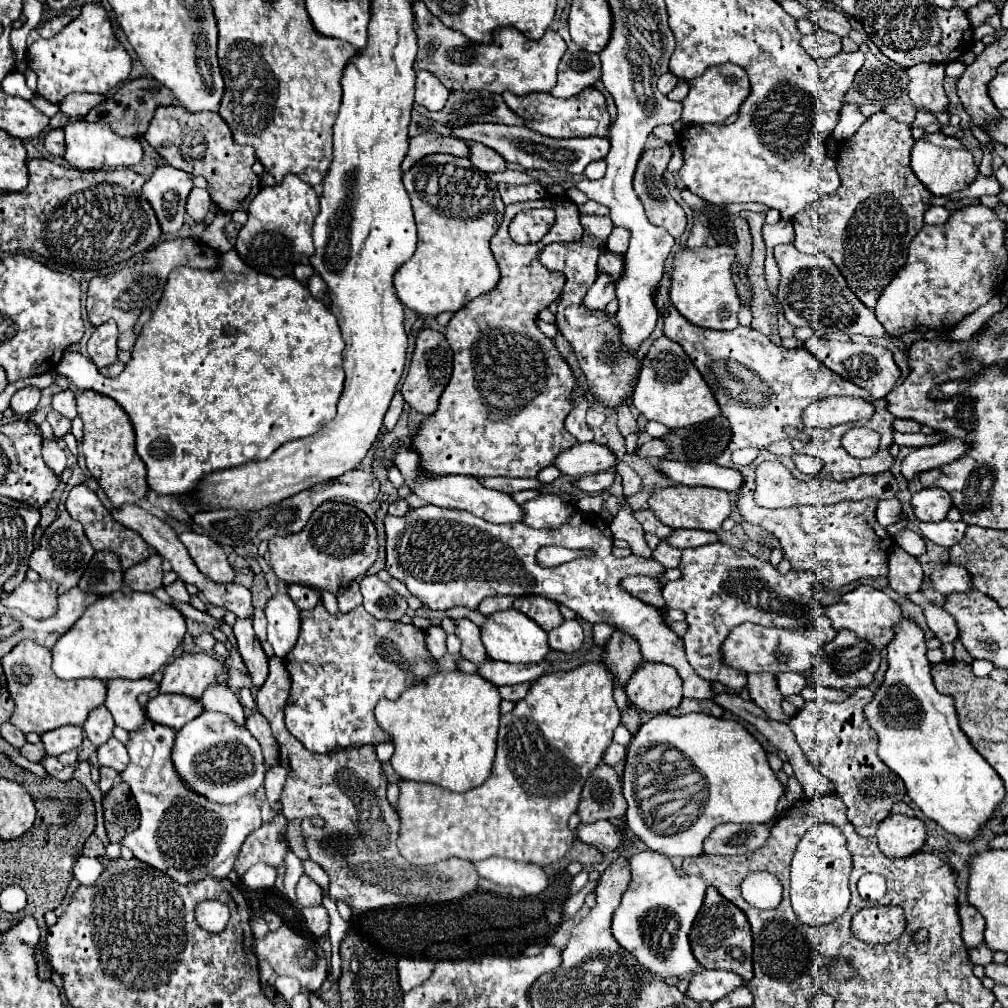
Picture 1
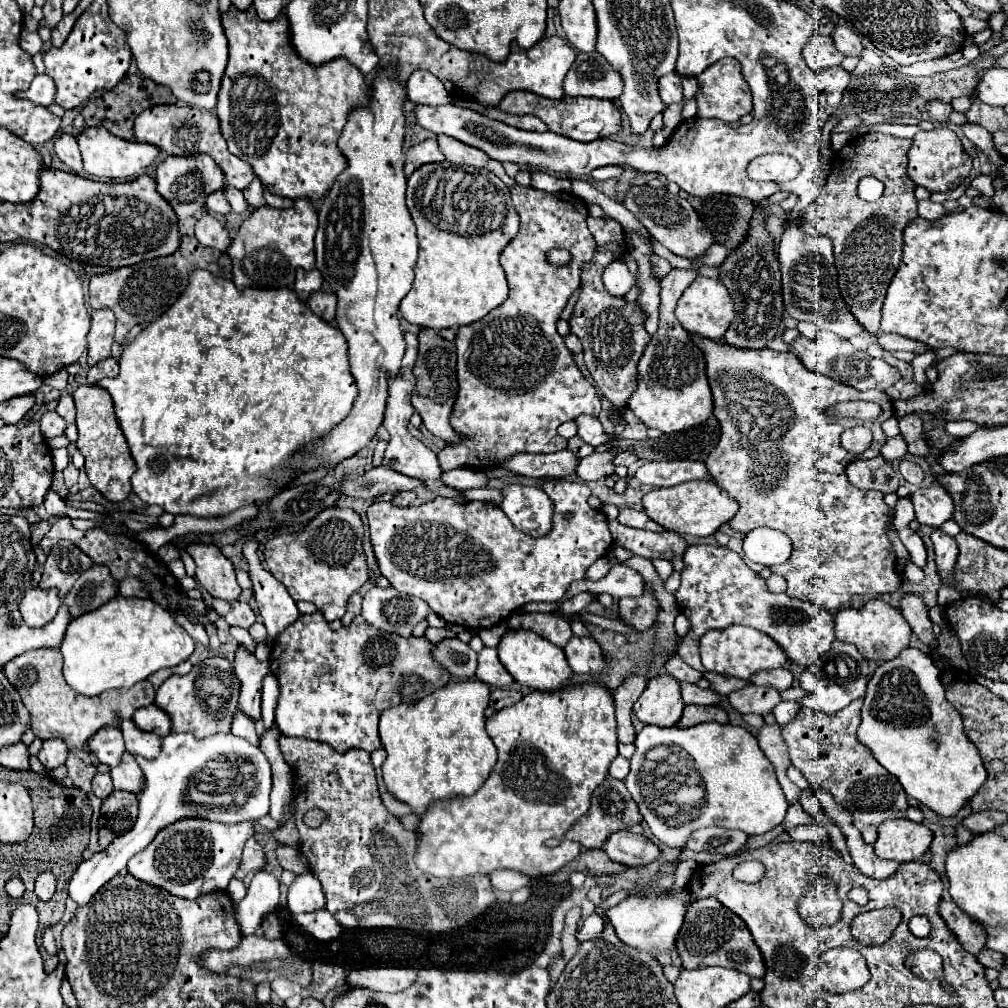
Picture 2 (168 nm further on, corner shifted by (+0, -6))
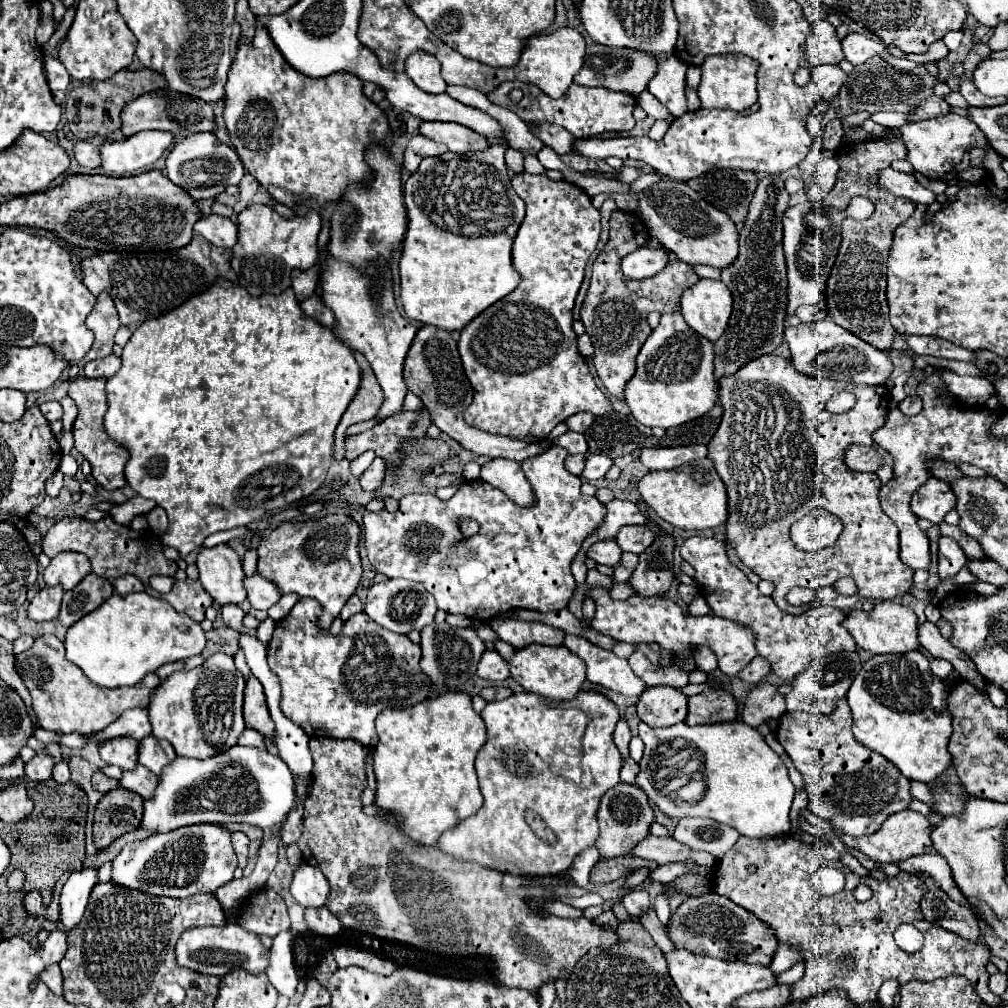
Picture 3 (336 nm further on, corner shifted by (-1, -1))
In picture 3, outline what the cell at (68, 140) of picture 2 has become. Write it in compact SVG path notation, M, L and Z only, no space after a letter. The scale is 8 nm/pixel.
M77 141L75 147L73 147L73 151L75 151L75 159L77 159L77 163L81 167L91 167L91 169L101 167L99 147L91 145L89 141Z

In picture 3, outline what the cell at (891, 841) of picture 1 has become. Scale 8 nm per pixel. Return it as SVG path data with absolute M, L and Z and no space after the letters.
M899 811L895 815L891 815L879 831L875 831L869 837L861 837L861 839L853 839L853 837L841 837L841 841L861 853L865 853L869 859L873 859L875 863L899 863L903 859L915 857L915 855L923 855L931 851L931 823L927 817L923 817L921 813L915 811Z

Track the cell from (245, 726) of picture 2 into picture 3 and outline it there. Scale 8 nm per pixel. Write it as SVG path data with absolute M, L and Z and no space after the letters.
M245 729L243 735L239 737L239 743L241 743L241 745L247 745L247 747L255 747L255 749L265 749L263 735L257 733L255 729Z

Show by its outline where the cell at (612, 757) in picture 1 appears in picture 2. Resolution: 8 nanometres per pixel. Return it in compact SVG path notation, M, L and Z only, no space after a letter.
M616 756L614 762L610 764L610 776L616 780L624 780L624 776L628 774L628 768L630 768L630 762L624 756Z

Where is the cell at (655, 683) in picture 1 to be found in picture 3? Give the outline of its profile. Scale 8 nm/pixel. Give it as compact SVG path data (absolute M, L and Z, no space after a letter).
M647 687L637 701L637 713L649 727L671 727L685 721L687 697L673 687Z

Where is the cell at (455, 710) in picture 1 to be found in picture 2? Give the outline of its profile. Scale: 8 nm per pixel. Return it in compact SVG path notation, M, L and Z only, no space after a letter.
M466 680L442 686L418 702L398 704L380 714L380 738L388 752L382 764L386 788L406 802L416 816L440 798L472 796L496 764L496 746L486 734L484 710L490 704L490 686Z

